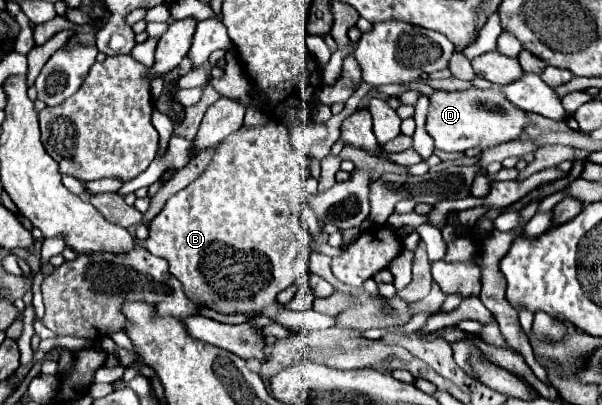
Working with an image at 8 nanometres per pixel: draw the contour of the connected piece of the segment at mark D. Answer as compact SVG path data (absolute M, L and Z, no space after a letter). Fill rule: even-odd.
M414 80L414 90L422 90L430 94L430 112L426 118L426 130L430 136L434 136L436 148L444 152L466 152L468 148L480 146L482 152L490 146L516 140L526 124L524 112L516 108L512 102L506 100L506 96L500 92L500 86L492 84L488 90L470 88L470 90L458 90L458 92L442 92L430 88L424 80ZM472 106L478 106L478 112L472 116Z

